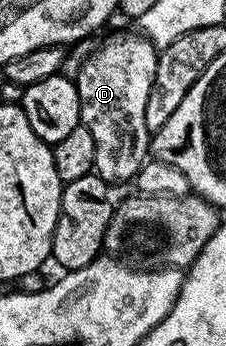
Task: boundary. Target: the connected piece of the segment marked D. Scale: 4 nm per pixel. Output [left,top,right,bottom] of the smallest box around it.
[76,33,159,185]

